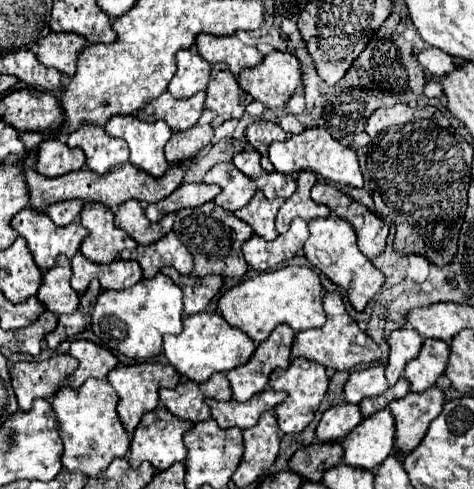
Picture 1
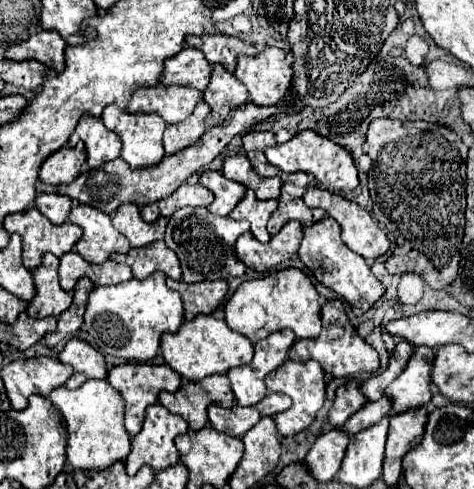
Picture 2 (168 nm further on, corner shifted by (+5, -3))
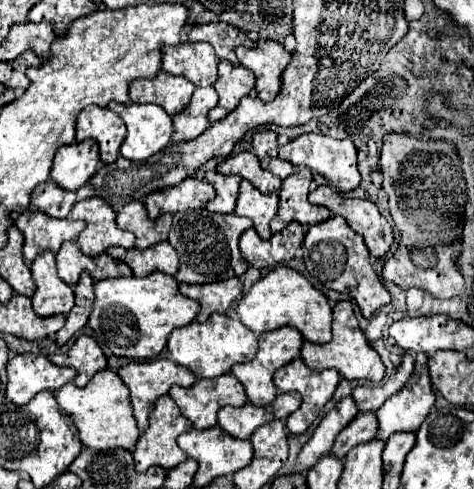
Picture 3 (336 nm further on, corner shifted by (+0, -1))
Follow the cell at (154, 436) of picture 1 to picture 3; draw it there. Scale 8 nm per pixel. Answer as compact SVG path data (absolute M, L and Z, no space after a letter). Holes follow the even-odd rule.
M164 395L164 397L160 397L160 399L156 401L156 405L154 405L150 417L148 417L148 421L150 421L150 425L148 425L148 429L140 435L140 439L138 439L136 447L134 447L134 453L132 453L138 473L144 473L144 471L148 471L148 469L154 467L154 465L164 467L164 469L172 469L172 467L176 467L178 463L186 461L188 455L176 445L176 439L178 439L178 435L182 435L184 431L190 431L190 429L192 429L192 423L180 413L178 405L170 399L170 395Z

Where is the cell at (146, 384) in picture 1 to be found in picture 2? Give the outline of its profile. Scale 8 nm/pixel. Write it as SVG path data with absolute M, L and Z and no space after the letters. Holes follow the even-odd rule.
M125 363L117 365L107 373L107 381L123 395L125 399L125 429L129 435L137 435L143 427L145 409L157 403L159 393L163 389L171 389L173 393L181 387L181 375L177 375L169 365L153 365L153 363Z

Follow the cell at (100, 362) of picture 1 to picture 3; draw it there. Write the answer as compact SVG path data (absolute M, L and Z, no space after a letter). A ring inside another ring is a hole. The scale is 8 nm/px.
M80 337L64 355L50 355L50 361L62 367L76 367L75 384L84 387L98 371L108 367L108 359L92 337Z

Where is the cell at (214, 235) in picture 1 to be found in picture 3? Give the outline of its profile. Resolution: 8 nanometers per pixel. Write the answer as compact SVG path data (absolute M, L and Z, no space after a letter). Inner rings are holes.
M192 209L174 213L174 223L170 229L168 243L178 251L180 271L174 275L180 283L214 283L230 277L242 277L248 269L248 261L240 255L238 237L252 227L248 217L238 217L234 213L220 215L208 209Z

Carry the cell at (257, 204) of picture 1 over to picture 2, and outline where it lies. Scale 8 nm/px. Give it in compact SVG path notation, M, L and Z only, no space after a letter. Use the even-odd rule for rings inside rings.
M245 191L243 199L237 203L237 207L229 213L229 217L233 219L245 219L251 223L251 233L259 243L267 243L271 239L271 235L267 233L265 225L269 221L269 217L273 215L273 211L277 209L277 201L269 199L269 201L261 201L253 195L253 191Z

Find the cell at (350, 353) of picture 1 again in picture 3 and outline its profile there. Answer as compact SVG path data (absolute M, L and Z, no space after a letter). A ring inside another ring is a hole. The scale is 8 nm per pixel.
M338 301L334 311L334 321L332 321L332 341L326 345L318 345L318 343L304 343L300 357L304 359L304 363L314 369L314 371L322 371L328 367L334 367L342 377L346 379L370 379L374 383L382 381L384 377L384 365L380 361L380 355L370 347L370 343L366 341L364 333L358 327L358 321L354 317L352 311L352 303L346 301Z

